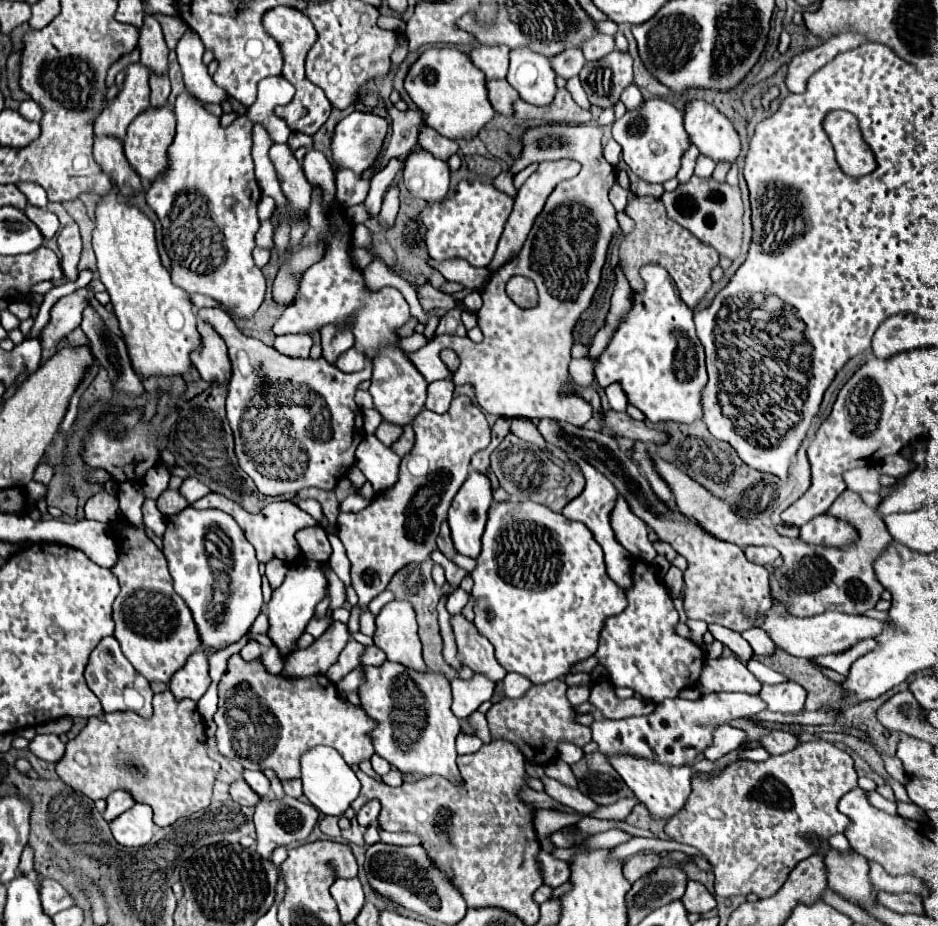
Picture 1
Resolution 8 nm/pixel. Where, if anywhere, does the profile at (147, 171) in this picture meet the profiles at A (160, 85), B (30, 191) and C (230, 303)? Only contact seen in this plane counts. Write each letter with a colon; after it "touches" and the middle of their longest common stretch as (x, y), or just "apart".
A: touches (159, 106)
B: apart
C: touches (168, 149)

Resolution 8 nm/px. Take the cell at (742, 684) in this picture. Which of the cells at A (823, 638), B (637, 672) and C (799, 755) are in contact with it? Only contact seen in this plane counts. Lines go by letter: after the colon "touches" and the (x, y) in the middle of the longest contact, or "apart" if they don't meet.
A: apart
B: touches (701, 672)
C: apart

